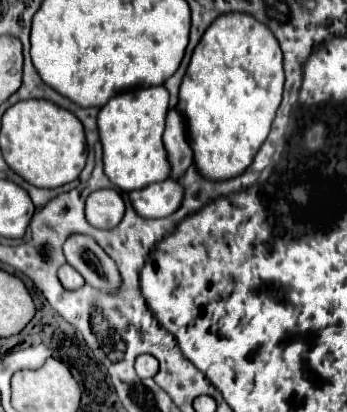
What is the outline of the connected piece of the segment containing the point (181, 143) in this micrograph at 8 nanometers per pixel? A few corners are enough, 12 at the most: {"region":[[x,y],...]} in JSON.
{"region":[[177,108],[167,112],[163,144],[171,178],[193,164],[187,126]]}

